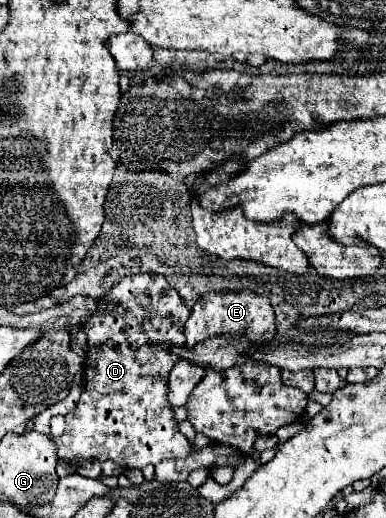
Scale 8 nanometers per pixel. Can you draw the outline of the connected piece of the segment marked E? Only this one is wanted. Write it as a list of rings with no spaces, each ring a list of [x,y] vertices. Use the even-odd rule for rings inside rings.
[[[250,289],[240,291],[212,291],[202,295],[192,307],[192,313],[184,325],[186,345],[192,347],[208,337],[232,333],[232,335],[248,335],[248,339],[272,339],[276,335],[276,323],[274,323],[274,311],[268,301],[268,297],[258,295]]]

